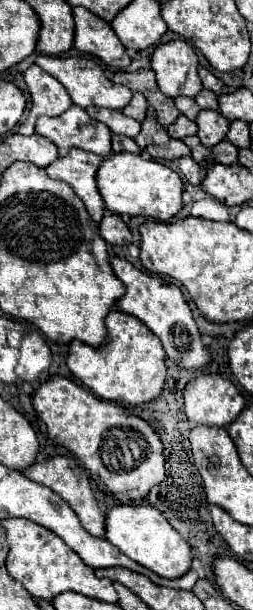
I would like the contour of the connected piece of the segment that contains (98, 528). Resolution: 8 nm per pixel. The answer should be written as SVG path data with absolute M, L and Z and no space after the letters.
M54 456L46 462L34 462L30 468L24 468L22 474L38 484L44 484L48 486L50 490L54 490L62 500L66 500L70 504L70 508L74 510L74 514L78 516L80 524L84 526L86 532L94 534L94 536L104 536L104 512L98 508L98 502L92 494L92 488L90 488L90 482L88 482L88 476L86 472L76 464L74 458L68 458L68 456Z

